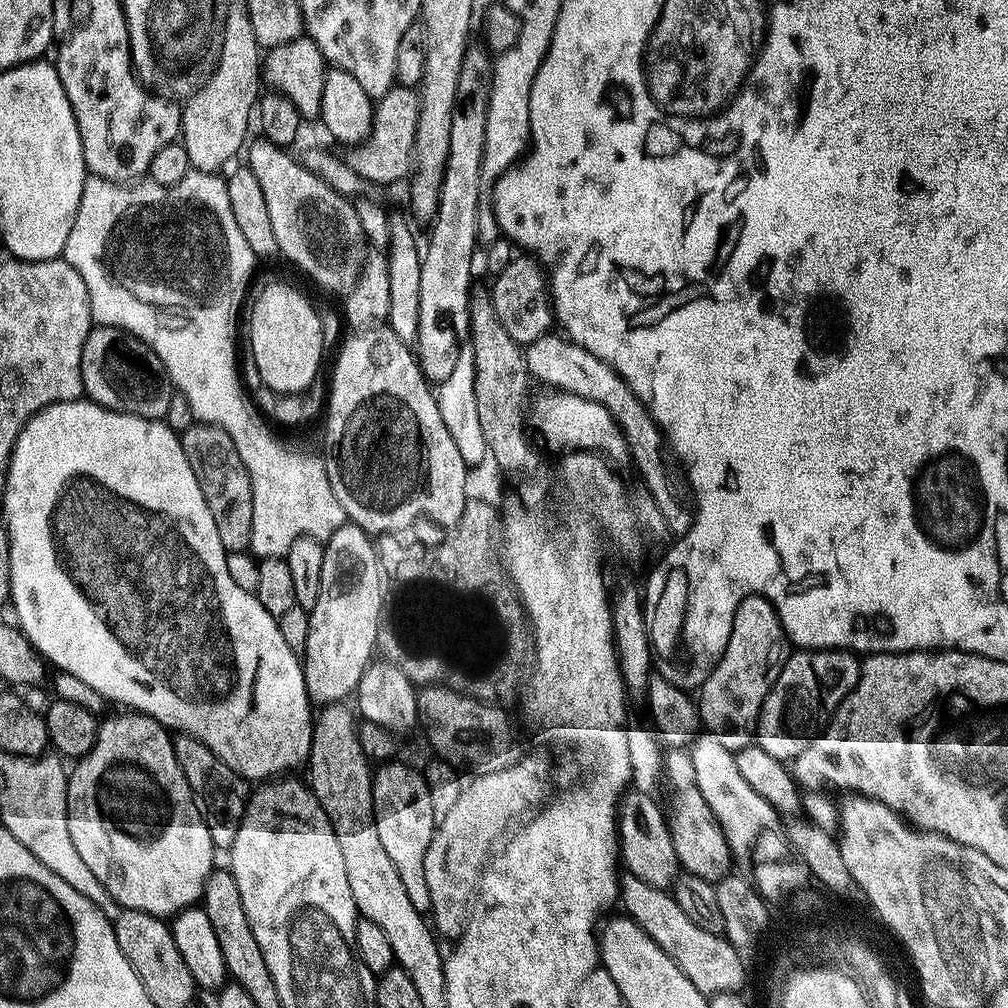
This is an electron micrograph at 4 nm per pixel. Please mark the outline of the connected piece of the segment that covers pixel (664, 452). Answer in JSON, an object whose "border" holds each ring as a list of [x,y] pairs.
{"border":[[[549,334],[530,342],[523,349],[523,354],[533,381],[541,380],[549,389],[590,398],[590,402],[598,402],[598,406],[606,406],[606,410],[610,410],[628,443],[631,463],[636,463],[636,468],[648,487],[645,488],[647,495],[651,496],[657,510],[662,514],[665,529],[669,533],[672,531],[673,537],[683,536],[692,524],[690,489],[681,469],[675,463],[668,464],[670,452],[666,447],[666,437],[644,403],[636,397],[634,390],[630,390],[624,379],[609,364],[602,362],[602,358],[594,358],[590,350],[560,334]]]}

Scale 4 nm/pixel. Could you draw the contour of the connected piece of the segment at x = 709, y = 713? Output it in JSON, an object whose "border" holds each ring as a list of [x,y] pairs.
{"border":[[[751,594],[744,596],[740,605],[734,610],[734,622],[730,630],[730,638],[726,642],[726,650],[706,678],[706,682],[698,689],[698,707],[703,727],[713,732],[718,742],[726,746],[726,750],[735,754],[753,743],[753,732],[762,710],[762,702],[766,702],[766,694],[770,694],[778,674],[782,674],[782,666],[788,661],[789,655],[790,641],[778,618],[776,607],[764,596]]]}

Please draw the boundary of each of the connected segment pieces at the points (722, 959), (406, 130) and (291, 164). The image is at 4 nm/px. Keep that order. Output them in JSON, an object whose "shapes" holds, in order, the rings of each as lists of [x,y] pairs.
{"shapes":[[[[624,874],[620,878],[618,900],[622,908],[624,904],[623,911],[638,926],[642,926],[650,938],[654,938],[657,946],[679,966],[682,974],[690,978],[690,982],[694,982],[699,992],[709,997],[723,992],[740,992],[743,989],[744,960],[740,957],[743,956],[741,949],[734,947],[721,933],[702,930],[698,922],[690,922],[671,891],[655,888],[642,882],[642,878]]],[[[394,86],[385,96],[375,101],[372,113],[372,132],[368,139],[353,144],[343,153],[342,159],[369,185],[396,184],[414,168],[416,127],[420,113],[420,97],[416,88]]],[[[263,138],[254,140],[246,148],[246,166],[262,186],[262,195],[266,198],[266,210],[270,214],[274,238],[280,247],[279,255],[285,256],[294,267],[301,268],[322,291],[340,292],[339,294],[351,292],[356,284],[356,277],[364,269],[364,262],[368,259],[370,251],[362,225],[358,223],[355,203],[341,192],[336,192],[326,182],[319,180],[313,172],[307,172],[303,163],[297,157],[295,160],[291,156],[291,151],[278,148]]]]}

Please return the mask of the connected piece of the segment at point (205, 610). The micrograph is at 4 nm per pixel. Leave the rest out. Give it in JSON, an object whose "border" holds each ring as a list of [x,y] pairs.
{"border":[[[87,398],[47,404],[42,411],[35,412],[28,419],[26,426],[18,434],[18,438],[14,442],[12,457],[8,463],[8,477],[4,485],[2,485],[2,492],[4,492],[4,520],[2,520],[2,524],[8,530],[8,545],[10,546],[10,604],[11,607],[16,607],[17,621],[15,620],[15,623],[26,639],[32,643],[32,647],[44,657],[51,667],[53,664],[53,669],[74,674],[74,678],[82,678],[82,682],[86,682],[86,686],[98,690],[98,694],[102,694],[105,701],[112,703],[113,700],[114,703],[120,704],[116,706],[123,706],[125,709],[133,712],[143,712],[146,716],[153,716],[159,724],[164,725],[165,728],[173,733],[198,738],[206,746],[210,746],[210,750],[214,750],[214,754],[218,758],[222,758],[222,762],[226,762],[226,766],[230,766],[230,770],[234,770],[239,776],[243,776],[245,781],[267,782],[273,778],[280,778],[285,774],[291,773],[288,771],[291,768],[298,767],[299,764],[300,767],[307,765],[310,746],[312,745],[314,708],[308,699],[308,691],[304,681],[304,665],[301,657],[294,650],[290,650],[290,646],[286,646],[286,638],[282,638],[279,619],[268,613],[266,606],[262,606],[262,602],[258,602],[254,592],[242,590],[230,579],[230,573],[226,570],[228,553],[224,551],[222,538],[218,538],[218,530],[214,527],[214,514],[210,514],[210,506],[206,506],[206,498],[202,494],[202,486],[198,486],[198,478],[194,474],[194,470],[190,470],[190,462],[186,462],[186,454],[180,445],[179,435],[171,432],[163,420],[147,420],[141,416],[131,416],[125,412],[112,412],[108,408],[103,408],[100,404],[93,404]]]}

